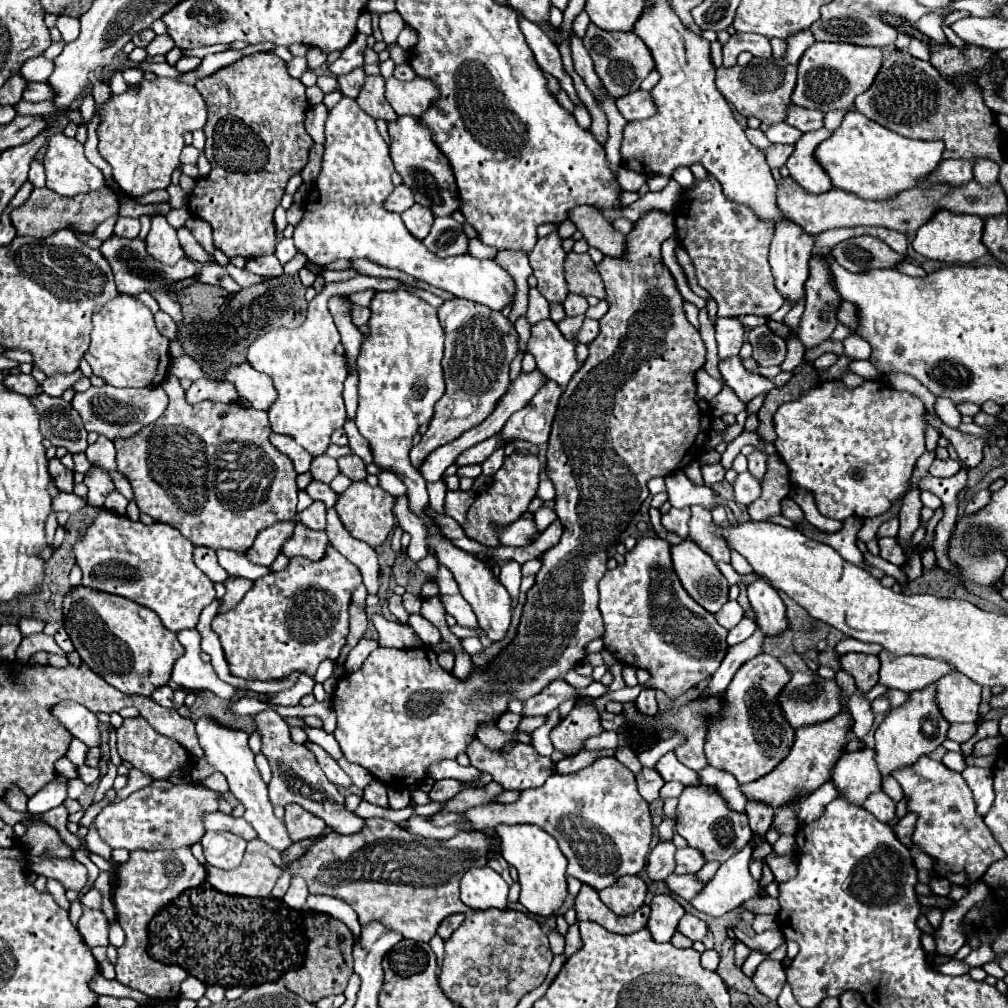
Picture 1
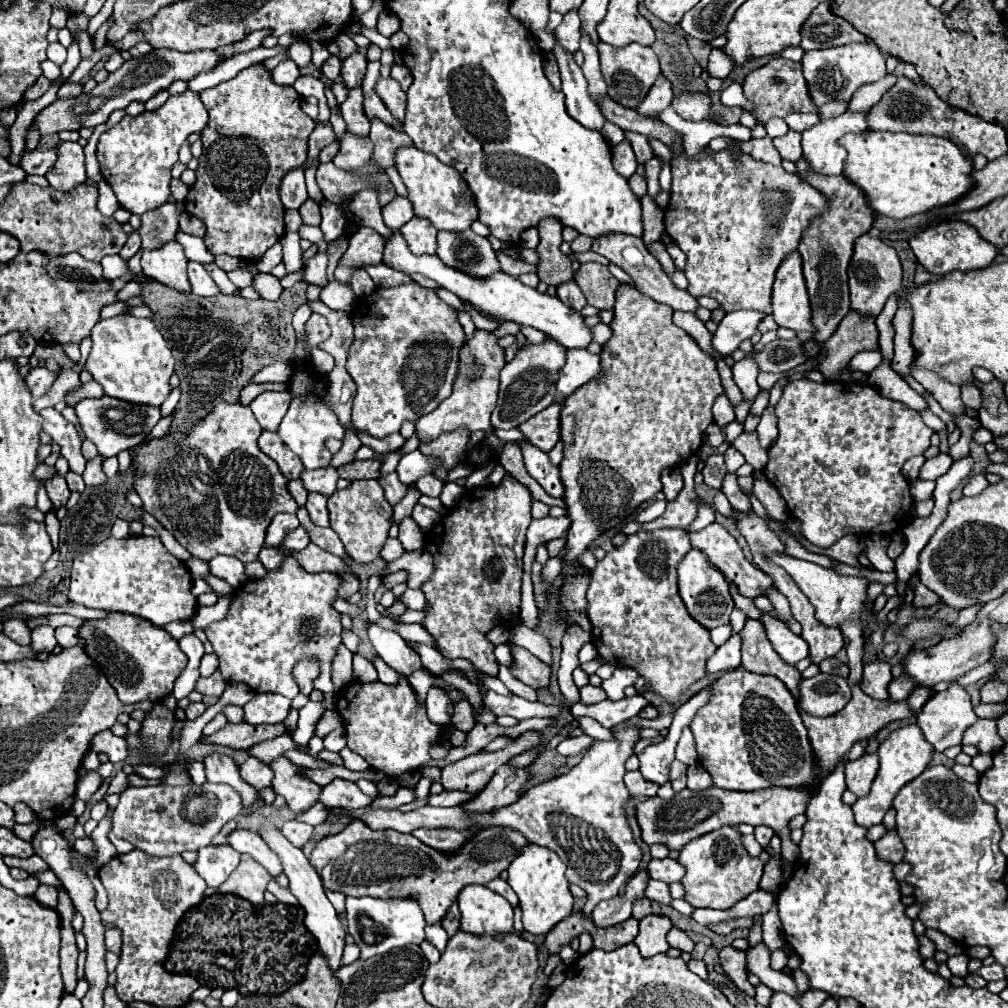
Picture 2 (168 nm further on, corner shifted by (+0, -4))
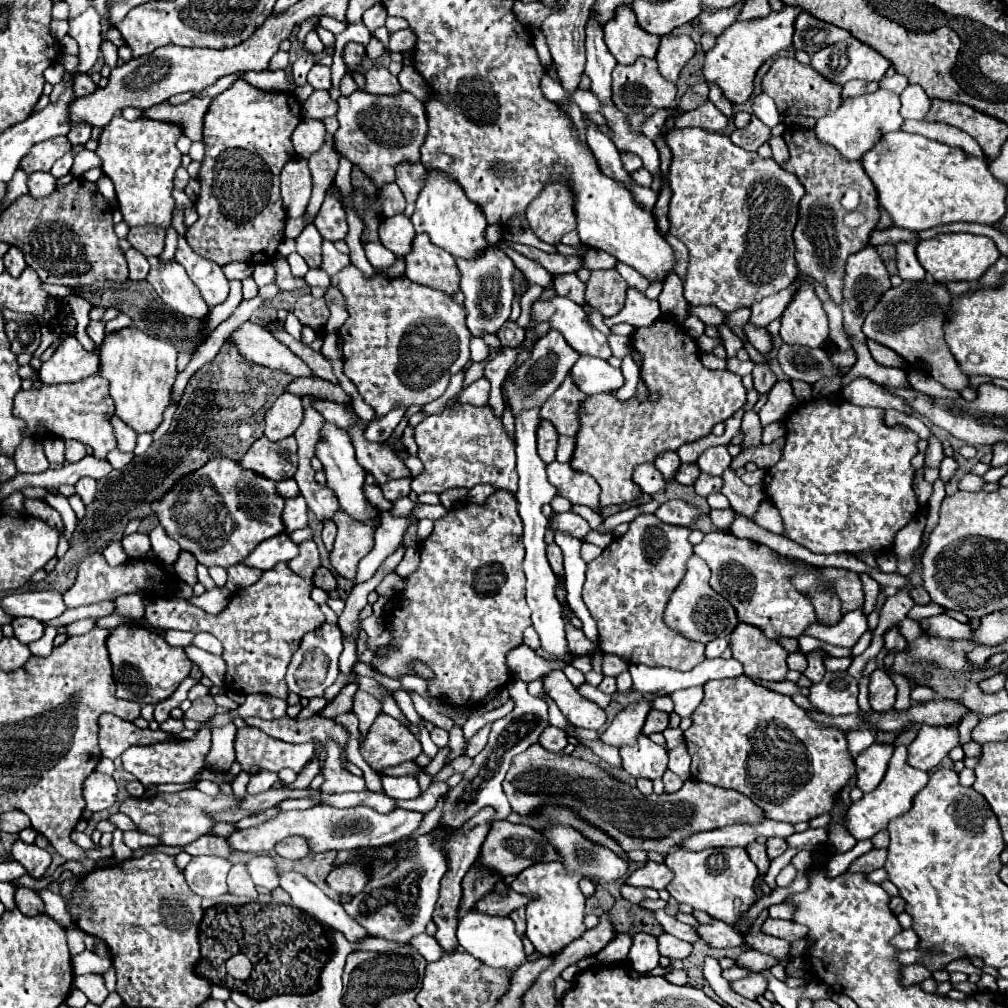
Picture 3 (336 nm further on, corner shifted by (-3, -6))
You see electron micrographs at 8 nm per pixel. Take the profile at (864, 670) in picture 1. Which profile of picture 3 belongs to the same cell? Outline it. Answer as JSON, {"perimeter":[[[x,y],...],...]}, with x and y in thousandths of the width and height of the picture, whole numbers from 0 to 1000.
{"perimeter":[[[870,664],[864,668],[864,678],[862,678],[862,693],[864,693],[864,701],[870,707],[878,707],[886,703],[888,697],[888,680],[882,674],[882,670],[876,664]]]}

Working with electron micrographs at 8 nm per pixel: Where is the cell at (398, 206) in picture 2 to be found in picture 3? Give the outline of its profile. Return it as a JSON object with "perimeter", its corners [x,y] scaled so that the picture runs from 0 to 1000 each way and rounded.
{"perimeter":[[[400,211],[382,217],[378,221],[378,225],[376,225],[376,237],[378,237],[378,241],[386,249],[390,249],[394,255],[402,255],[406,251],[410,235],[412,235],[410,221]]]}

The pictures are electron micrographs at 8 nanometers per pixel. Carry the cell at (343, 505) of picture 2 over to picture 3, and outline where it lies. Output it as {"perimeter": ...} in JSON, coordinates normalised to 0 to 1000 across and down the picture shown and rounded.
{"perimeter":[[[334,507],[330,515],[336,523],[332,543],[328,547],[328,561],[336,572],[350,574],[354,559],[370,545],[370,523],[354,519],[340,507]]]}

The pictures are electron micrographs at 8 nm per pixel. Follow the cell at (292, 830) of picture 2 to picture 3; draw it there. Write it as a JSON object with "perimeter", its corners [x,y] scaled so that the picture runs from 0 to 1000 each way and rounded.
{"perimeter":[[[285,830],[281,834],[277,834],[273,838],[273,846],[283,850],[283,852],[301,852],[307,842],[305,842],[305,834],[299,830]]]}

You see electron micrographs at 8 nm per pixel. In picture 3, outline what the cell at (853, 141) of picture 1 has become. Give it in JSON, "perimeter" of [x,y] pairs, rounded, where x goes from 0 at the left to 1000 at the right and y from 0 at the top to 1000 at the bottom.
{"perimeter":[[[888,130],[874,136],[854,160],[870,188],[872,201],[882,209],[888,225],[908,231],[949,219],[985,225],[997,215],[999,184],[981,172],[977,156],[963,156],[951,146]]]}

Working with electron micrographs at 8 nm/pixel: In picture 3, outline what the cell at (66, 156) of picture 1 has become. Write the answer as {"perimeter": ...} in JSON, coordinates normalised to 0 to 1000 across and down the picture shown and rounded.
{"perimeter":[[[82,148],[82,150],[74,156],[74,162],[72,162],[70,172],[72,172],[74,176],[80,176],[86,168],[92,168],[92,166],[100,166],[100,158],[98,158],[92,150]]]}

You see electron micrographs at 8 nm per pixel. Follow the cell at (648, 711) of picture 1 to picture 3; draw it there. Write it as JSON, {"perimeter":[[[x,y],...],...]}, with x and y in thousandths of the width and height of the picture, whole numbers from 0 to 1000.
{"perimeter":[[[646,703],[644,709],[642,709],[642,715],[636,723],[638,729],[646,729],[646,727],[658,727],[660,723],[664,721],[664,709],[660,705],[652,705],[652,703]]]}

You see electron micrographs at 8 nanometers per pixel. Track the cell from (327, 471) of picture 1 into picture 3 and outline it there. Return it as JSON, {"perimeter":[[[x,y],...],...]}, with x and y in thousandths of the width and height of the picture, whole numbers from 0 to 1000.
{"perimeter":[[[297,453],[297,465],[295,465],[291,475],[295,477],[297,487],[303,493],[307,505],[313,509],[314,517],[320,519],[324,515],[330,515],[330,511],[336,507],[336,499],[334,499],[328,485],[313,479],[311,471],[313,471],[313,467],[309,465],[309,455],[307,455],[307,459],[303,459],[303,467],[301,467],[299,465],[299,453]]]}

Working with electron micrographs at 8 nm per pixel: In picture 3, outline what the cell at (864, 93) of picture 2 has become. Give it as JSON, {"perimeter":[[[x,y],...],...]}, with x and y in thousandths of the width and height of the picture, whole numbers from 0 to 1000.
{"perimeter":[[[888,72],[886,76],[876,76],[874,78],[874,88],[880,88],[880,90],[886,90],[886,92],[894,92],[896,88],[900,86],[900,78],[894,76],[892,72]]]}

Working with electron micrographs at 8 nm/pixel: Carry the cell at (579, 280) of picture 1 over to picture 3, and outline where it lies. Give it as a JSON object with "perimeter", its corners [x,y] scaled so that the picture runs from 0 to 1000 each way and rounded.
{"perimeter":[[[610,267],[586,271],[586,277],[582,279],[580,299],[600,314],[612,313],[618,307],[620,293],[622,281]]]}

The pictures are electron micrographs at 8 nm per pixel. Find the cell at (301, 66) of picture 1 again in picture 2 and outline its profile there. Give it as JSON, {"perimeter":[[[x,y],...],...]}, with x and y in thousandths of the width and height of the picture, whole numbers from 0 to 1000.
{"perimeter":[[[280,61],[274,68],[270,68],[270,76],[278,84],[292,84],[292,80],[298,76],[298,68],[292,61]]]}

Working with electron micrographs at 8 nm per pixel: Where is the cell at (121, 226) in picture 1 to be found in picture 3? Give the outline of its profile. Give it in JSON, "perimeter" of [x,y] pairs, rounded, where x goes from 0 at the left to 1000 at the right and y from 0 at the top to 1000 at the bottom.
{"perimeter":[[[128,247],[128,249],[124,249],[124,257],[128,263],[128,277],[130,279],[140,279],[146,275],[148,261],[146,261],[144,253],[140,253],[136,247]]]}

